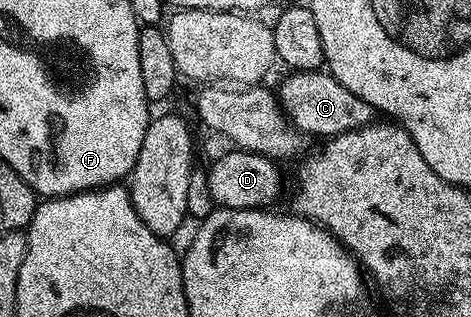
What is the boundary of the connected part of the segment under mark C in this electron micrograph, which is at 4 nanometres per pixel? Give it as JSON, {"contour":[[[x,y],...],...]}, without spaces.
{"contour":[[[316,71],[313,73],[292,72],[291,77],[283,81],[283,86],[277,89],[277,98],[287,116],[287,120],[304,135],[316,133],[319,139],[330,139],[336,137],[339,133],[348,133],[350,129],[359,129],[363,125],[372,124],[373,110],[369,103],[365,103],[353,91],[349,91],[338,81],[336,77],[331,76],[326,71]]]}

